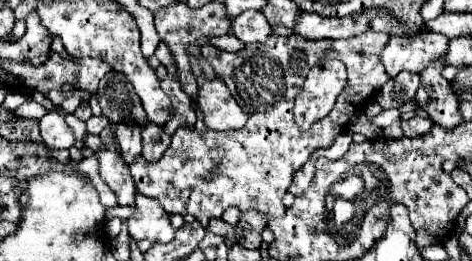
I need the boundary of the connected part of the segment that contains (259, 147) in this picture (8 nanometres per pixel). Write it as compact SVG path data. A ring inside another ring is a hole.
M363 33L361 37L337 41L309 41L301 35L273 35L265 45L245 45L239 55L217 49L217 65L211 67L215 73L221 73L221 81L227 83L243 111L249 113L247 125L235 131L205 133L201 141L197 141L195 129L177 129L171 137L171 145L157 163L145 163L143 159L133 163L131 175L135 179L135 187L149 197L157 197L165 211L179 211L179 197L189 197L189 207L195 219L203 225L207 225L209 219L201 215L203 209L211 205L211 199L215 205L219 203L225 209L233 205L241 211L255 207L261 213L267 213L267 219L281 217L285 213L283 195L291 185L293 173L315 149L331 147L335 137L345 133L349 119L357 111L357 101L367 101L371 95L377 95L381 85L389 79L379 63L379 55L387 39L389 37L385 33ZM325 57L337 57L345 63L349 83L337 97L337 105L327 117L315 121L309 131L299 131L293 117L295 95L301 89L311 65ZM199 145L205 145L205 149L199 149Z

